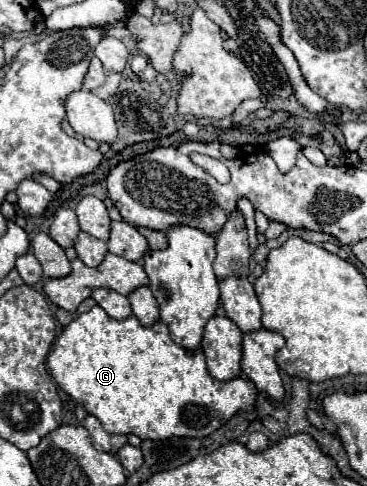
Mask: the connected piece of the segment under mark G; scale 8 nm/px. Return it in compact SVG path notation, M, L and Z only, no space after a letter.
M98 305L76 317L62 331L48 355L48 367L60 389L64 389L76 403L82 403L108 433L134 433L140 439L150 441L170 437L208 437L226 425L238 411L254 411L258 395L254 383L246 377L234 377L230 381L214 379L206 371L204 351L196 349L188 353L182 345L172 341L170 331L162 321L156 321L150 327L144 327L134 315L118 321L108 317Z

